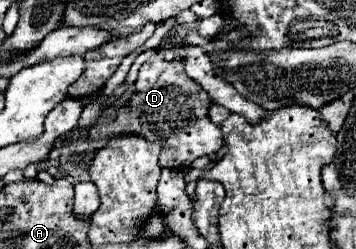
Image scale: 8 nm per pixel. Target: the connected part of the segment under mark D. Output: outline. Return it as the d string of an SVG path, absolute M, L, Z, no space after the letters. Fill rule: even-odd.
M146 62L140 68L136 84L130 88L126 106L108 118L100 118L90 130L90 148L100 148L110 134L140 134L148 140L162 140L162 166L184 168L190 166L198 156L216 154L222 148L220 126L208 120L210 98L190 76L186 76L182 62ZM184 110L184 116L180 114ZM186 130L186 132L182 132Z

